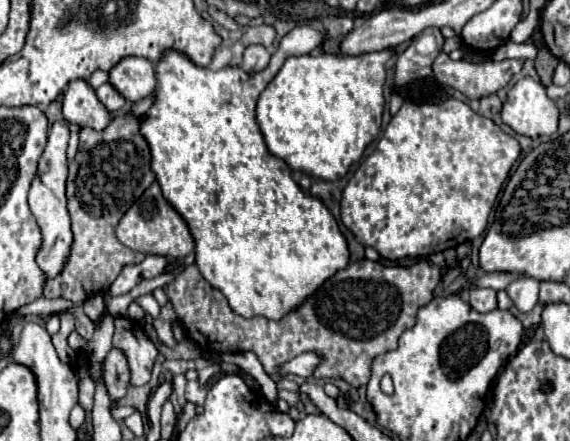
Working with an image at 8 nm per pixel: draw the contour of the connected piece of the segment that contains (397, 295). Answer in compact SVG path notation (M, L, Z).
M361 259L329 277L319 287L321 291L317 289L295 311L273 321L261 315L245 319L233 313L225 295L201 277L197 265L169 261L165 271L173 271L175 267L183 269L175 273L171 283L163 285L163 291L167 293L177 319L183 323L187 337L203 351L253 351L269 375L279 375L281 365L301 353L315 353L319 355L319 365L313 371L315 379L345 379L353 387L361 387L369 381L373 357L397 347L397 339L405 329L415 325L417 309L433 299L433 291L443 277L441 269L427 261L401 267Z

